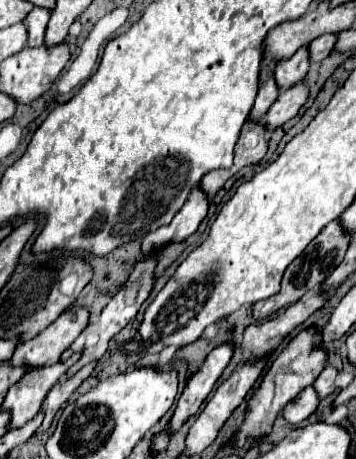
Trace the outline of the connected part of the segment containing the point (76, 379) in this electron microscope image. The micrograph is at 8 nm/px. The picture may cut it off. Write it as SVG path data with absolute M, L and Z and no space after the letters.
M91 363L91 365L85 365L83 369L79 369L71 379L61 379L51 391L49 391L49 395L47 395L47 399L45 399L45 403L43 403L43 411L45 411L45 421L43 421L43 425L39 427L39 431L37 433L43 433L45 429L49 429L49 425L51 425L51 419L53 419L53 415L57 413L57 409L61 409L65 403L67 403L67 399L69 399L69 395L91 375L91 371L95 369L95 365L97 363Z

